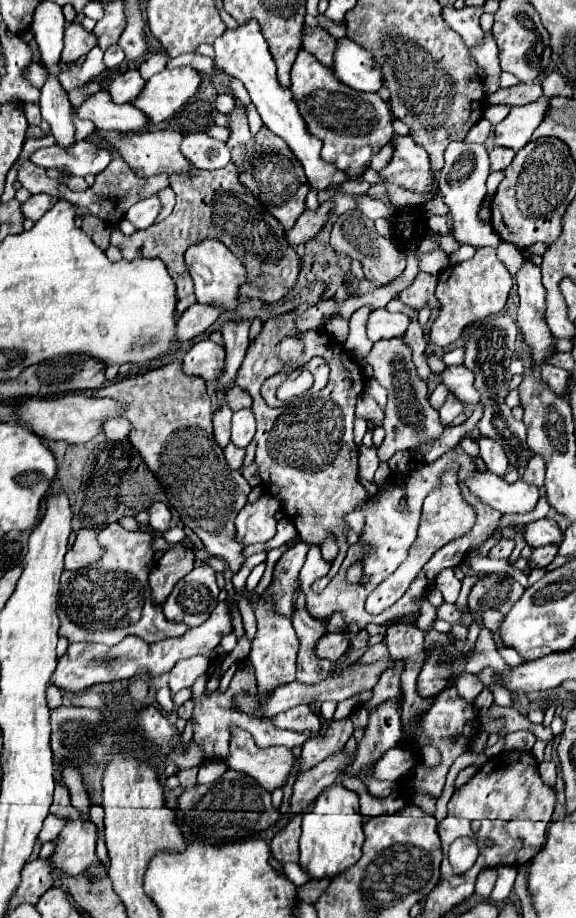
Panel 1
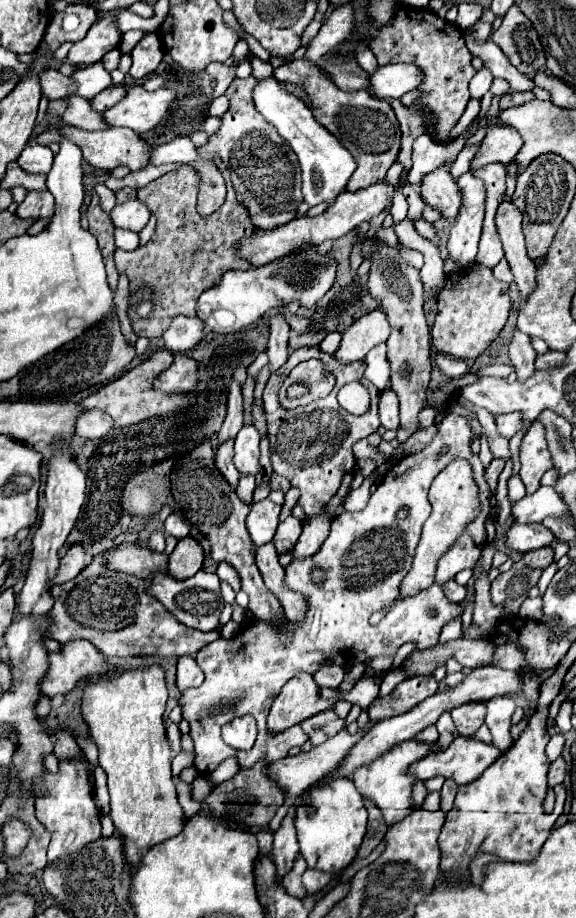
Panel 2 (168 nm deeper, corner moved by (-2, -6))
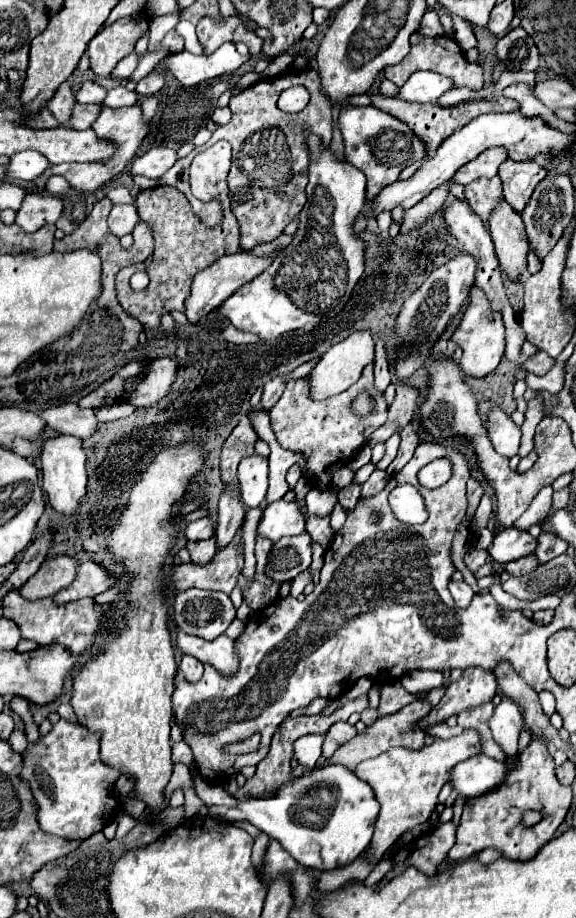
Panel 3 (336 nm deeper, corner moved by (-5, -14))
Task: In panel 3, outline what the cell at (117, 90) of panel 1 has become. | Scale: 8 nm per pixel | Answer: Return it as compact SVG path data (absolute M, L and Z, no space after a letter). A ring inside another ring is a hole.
M75 104L75 116L71 118L71 128L85 130L91 128L101 112L101 104Z

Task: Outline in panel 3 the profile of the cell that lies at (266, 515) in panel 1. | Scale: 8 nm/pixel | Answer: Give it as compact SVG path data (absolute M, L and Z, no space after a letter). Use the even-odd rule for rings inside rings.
M277 500L271 502L259 520L257 534L263 538L269 538L271 542L283 538L283 536L299 536L305 532L305 518L301 516L297 504Z

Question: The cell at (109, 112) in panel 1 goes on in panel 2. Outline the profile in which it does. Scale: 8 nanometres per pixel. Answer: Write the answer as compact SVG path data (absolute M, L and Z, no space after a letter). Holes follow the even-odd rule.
M68 96L66 100L66 112L62 116L62 120L70 126L76 126L76 128L82 128L82 130L102 130L102 128L108 128L108 124L104 122L102 114L94 112L90 108L90 102L82 96Z

